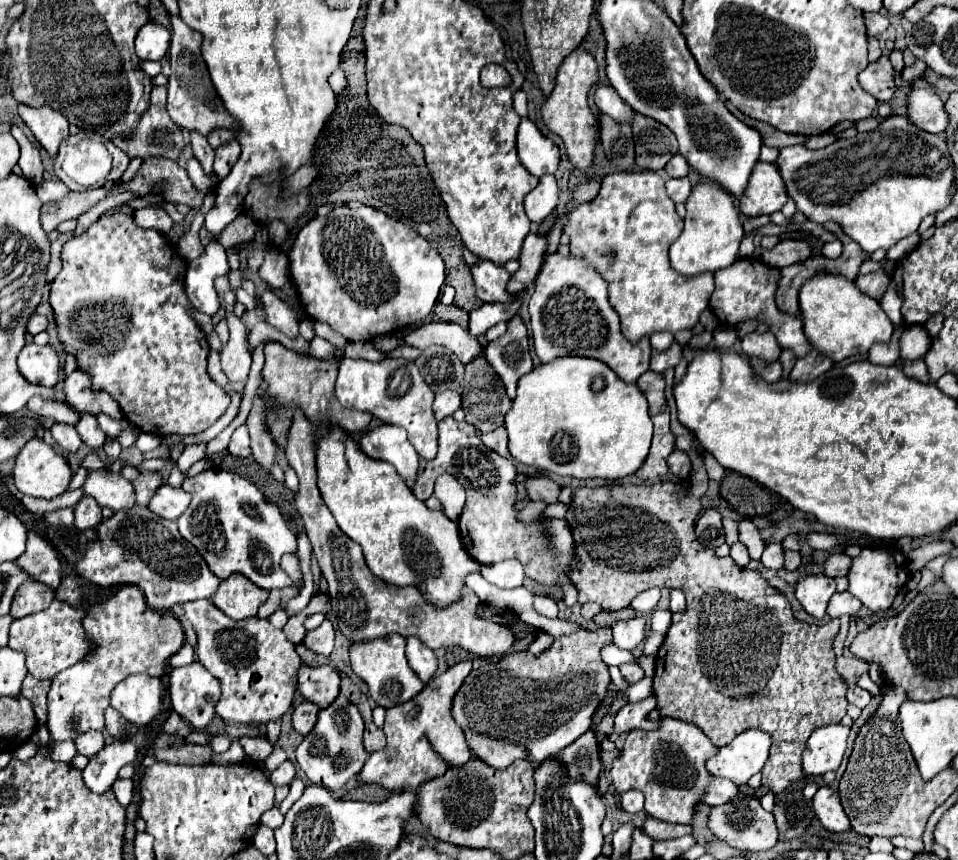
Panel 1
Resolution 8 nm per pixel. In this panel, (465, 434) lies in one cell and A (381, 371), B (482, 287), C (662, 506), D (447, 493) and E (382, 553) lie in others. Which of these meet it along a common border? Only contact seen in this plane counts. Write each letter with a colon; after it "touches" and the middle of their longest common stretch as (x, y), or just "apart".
A: touches (438, 442)
B: apart
C: touches (574, 559)
D: touches (459, 482)
E: touches (463, 545)

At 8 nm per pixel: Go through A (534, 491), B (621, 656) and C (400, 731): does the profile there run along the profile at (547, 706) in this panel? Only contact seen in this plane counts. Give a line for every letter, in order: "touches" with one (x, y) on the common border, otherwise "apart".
A: apart
B: touches (601, 655)
C: touches (454, 716)

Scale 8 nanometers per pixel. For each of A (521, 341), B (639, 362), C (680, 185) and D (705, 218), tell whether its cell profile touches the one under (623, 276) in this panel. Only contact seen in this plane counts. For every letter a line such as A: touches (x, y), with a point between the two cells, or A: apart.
A: apart
B: touches (608, 297)
C: touches (667, 192)
D: touches (670, 260)

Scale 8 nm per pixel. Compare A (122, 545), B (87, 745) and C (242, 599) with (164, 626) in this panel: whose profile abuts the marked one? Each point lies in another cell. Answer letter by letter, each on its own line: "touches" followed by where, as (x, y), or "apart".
A: touches (144, 597)
B: touches (86, 731)
C: apart

